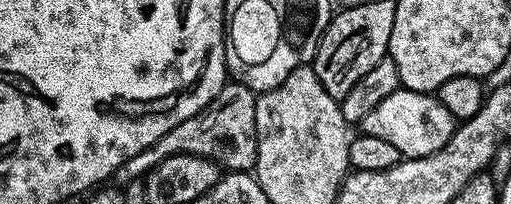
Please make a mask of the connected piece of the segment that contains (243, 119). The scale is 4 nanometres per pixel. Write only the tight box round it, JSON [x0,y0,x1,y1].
[114,83,256,186]

